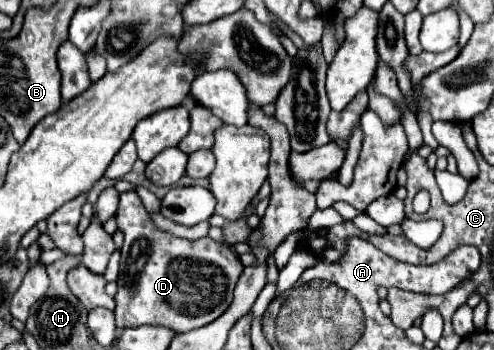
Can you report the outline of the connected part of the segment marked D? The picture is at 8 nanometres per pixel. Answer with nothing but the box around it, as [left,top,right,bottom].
[114,192,244,332]

